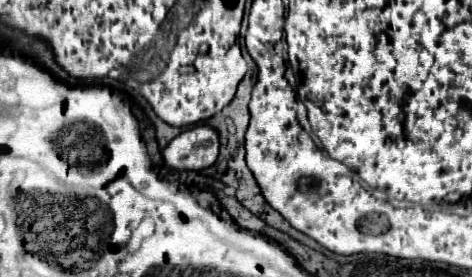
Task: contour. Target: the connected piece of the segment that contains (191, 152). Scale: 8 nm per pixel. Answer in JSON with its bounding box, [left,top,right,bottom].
[164,125,220,171]

